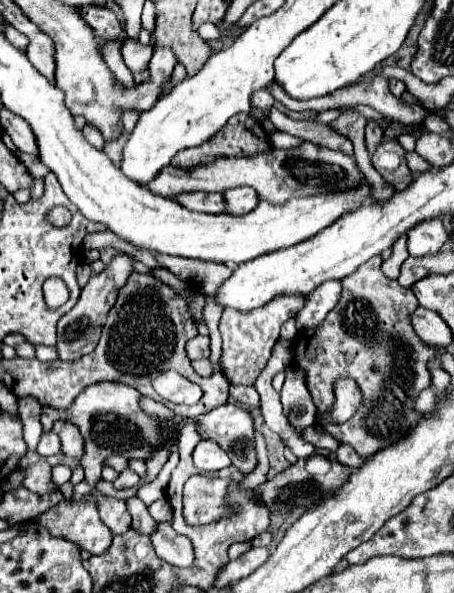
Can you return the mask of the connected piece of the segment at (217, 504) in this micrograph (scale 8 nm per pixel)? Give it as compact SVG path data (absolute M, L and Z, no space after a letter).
M194 475L184 485L184 519L190 525L202 525L220 519L228 513L224 503L230 479Z

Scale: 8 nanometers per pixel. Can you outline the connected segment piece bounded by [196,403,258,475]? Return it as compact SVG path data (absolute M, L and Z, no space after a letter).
M224 403L214 411L196 417L200 437L214 439L230 455L234 467L244 475L252 473L258 465L254 447L254 421L240 405Z

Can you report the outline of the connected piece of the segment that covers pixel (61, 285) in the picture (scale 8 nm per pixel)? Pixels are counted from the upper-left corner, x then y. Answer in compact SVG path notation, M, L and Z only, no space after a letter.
M50 277L44 282L43 293L46 304L51 309L64 305L69 299L65 283L57 277Z

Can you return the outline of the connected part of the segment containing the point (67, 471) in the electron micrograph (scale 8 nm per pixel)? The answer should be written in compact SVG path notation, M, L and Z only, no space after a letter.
M58 465L52 468L52 480L58 487L69 481L72 476L72 471L68 466Z

